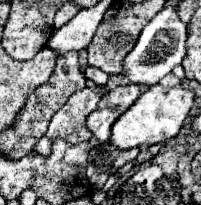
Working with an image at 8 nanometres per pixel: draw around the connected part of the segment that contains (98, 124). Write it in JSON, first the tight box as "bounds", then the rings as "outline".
{"bounds":[86,86,142,142],"outline":[[[118,86],[110,92],[106,92],[100,102],[98,108],[88,116],[86,126],[92,132],[92,138],[96,138],[98,142],[108,142],[110,138],[110,124],[114,124],[114,120],[124,114],[142,94],[140,88],[136,86]]]}

